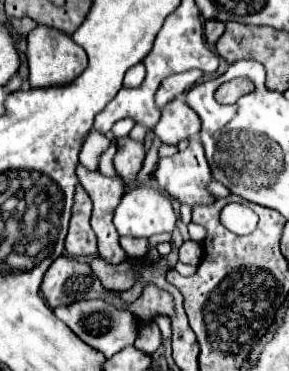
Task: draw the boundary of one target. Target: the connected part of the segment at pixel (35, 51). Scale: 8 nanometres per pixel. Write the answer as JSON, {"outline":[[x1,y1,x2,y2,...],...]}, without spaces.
{"outline":[[36,25,28,33,28,47,26,47,26,59,30,67,30,85,32,87,50,87,50,85,64,85,76,79,84,69,86,69,86,53,82,51,80,45,72,41,70,35,56,31,54,27,44,27]]}

